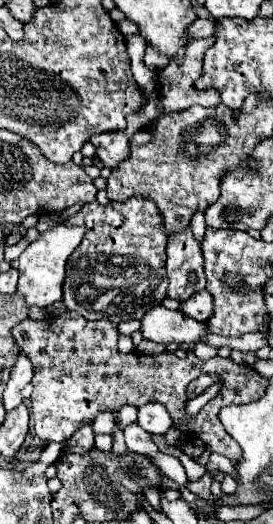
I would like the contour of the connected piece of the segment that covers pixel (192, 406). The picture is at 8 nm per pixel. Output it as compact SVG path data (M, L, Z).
M215 382L211 388L207 388L207 392L203 392L201 396L197 396L197 398L193 398L193 400L189 400L189 402L185 402L185 412L187 412L187 416L197 416L199 414L199 410L221 390L221 382Z

